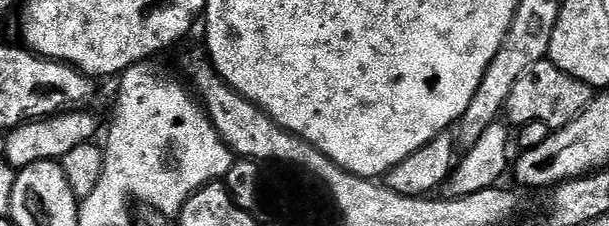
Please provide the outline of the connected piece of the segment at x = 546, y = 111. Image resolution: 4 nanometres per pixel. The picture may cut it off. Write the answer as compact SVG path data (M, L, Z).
M545 58L537 65L525 69L521 77L517 77L517 85L513 85L513 93L509 93L505 115L512 124L515 122L516 128L533 121L541 121L554 129L572 123L590 105L592 98L593 89L588 83L577 81L577 77L557 69L550 58Z

